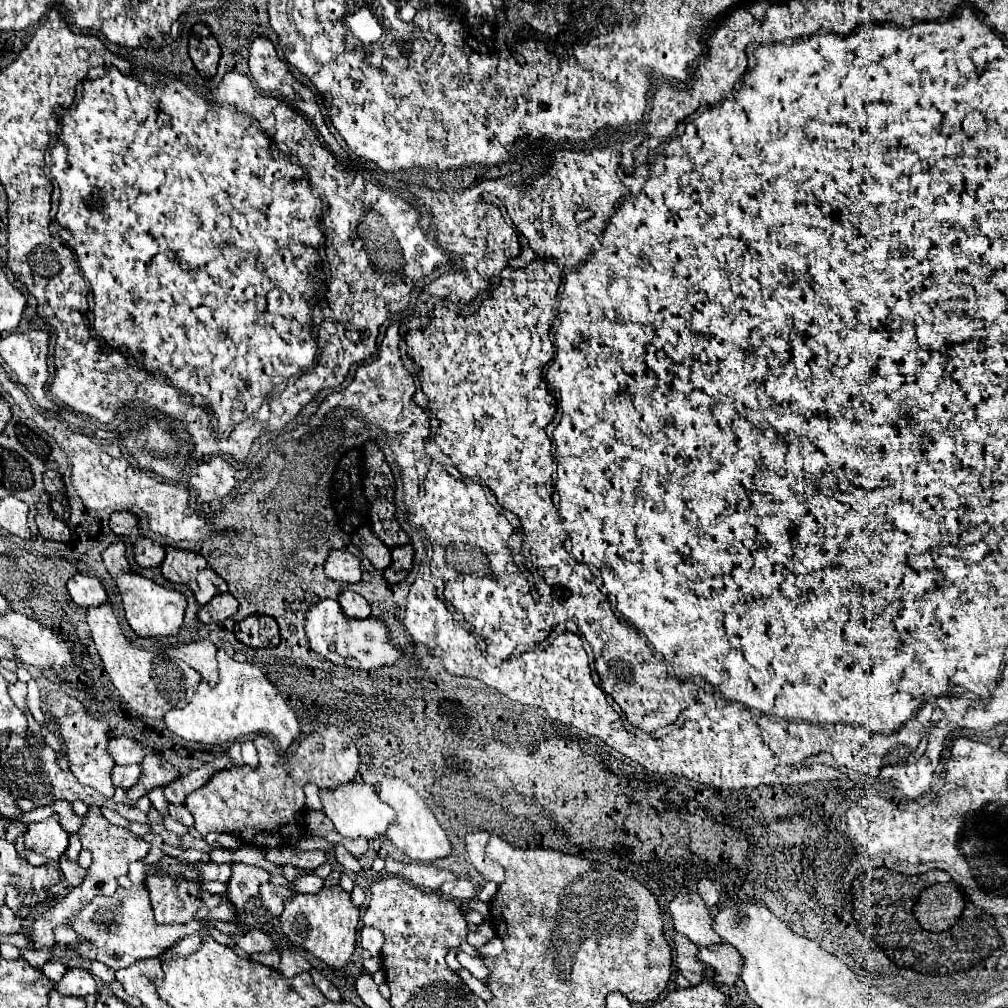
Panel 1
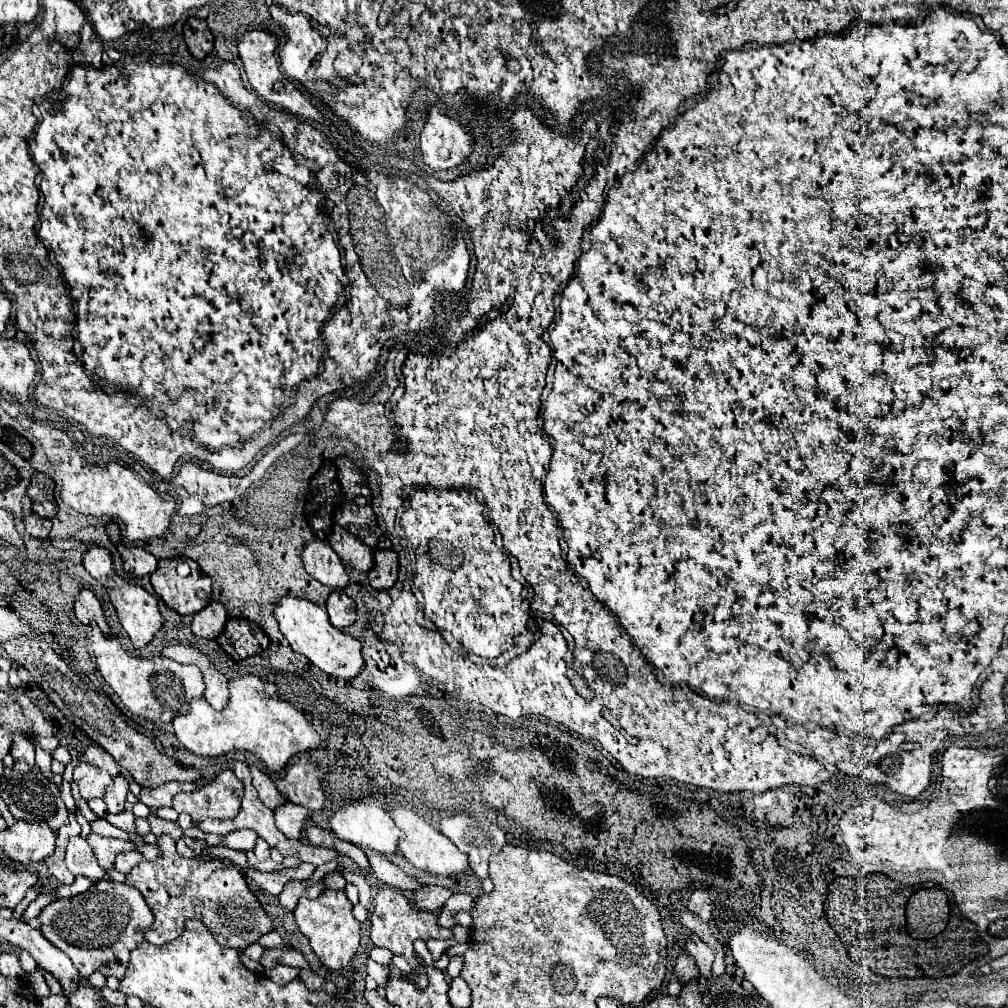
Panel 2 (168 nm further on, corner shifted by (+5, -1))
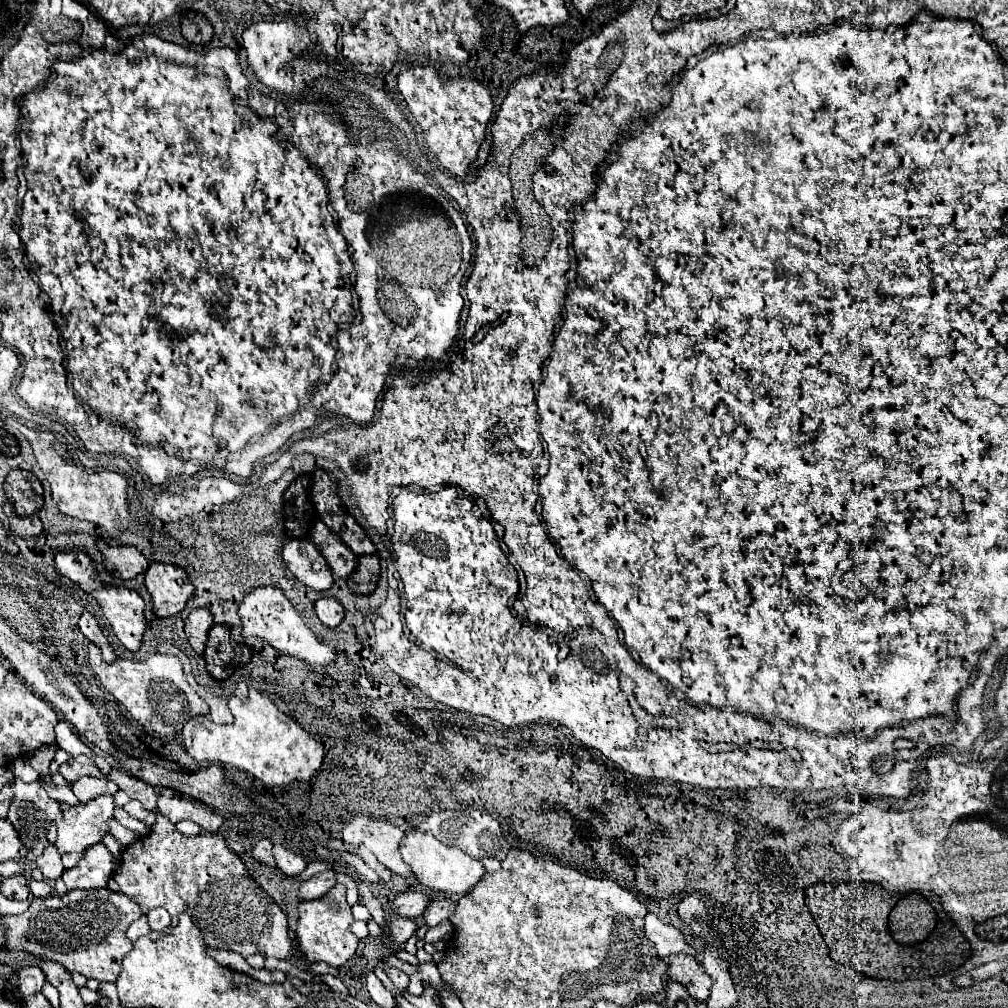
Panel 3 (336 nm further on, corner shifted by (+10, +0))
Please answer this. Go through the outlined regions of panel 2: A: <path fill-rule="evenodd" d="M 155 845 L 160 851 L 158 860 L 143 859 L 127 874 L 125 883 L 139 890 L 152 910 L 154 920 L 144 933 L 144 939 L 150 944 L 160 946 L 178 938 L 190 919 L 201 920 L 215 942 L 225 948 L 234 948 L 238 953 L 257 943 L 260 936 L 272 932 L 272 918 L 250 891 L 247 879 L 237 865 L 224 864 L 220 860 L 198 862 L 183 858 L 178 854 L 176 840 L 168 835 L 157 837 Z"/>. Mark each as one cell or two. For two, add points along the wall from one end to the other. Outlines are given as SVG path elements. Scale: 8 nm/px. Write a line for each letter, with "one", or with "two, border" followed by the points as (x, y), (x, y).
A: one

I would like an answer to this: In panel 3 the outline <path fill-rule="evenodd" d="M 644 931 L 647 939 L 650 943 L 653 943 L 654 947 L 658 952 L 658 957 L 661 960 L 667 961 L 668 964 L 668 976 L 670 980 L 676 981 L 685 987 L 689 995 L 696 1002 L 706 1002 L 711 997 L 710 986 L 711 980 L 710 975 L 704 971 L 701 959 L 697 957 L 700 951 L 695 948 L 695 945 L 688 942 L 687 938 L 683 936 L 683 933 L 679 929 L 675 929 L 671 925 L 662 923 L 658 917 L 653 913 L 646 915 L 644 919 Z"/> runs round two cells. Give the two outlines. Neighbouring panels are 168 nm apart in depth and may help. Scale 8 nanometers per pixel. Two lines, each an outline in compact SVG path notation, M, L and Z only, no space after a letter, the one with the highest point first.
M649 912L645 917L644 931L647 939L656 948L661 960L669 961L669 958L675 954L687 953L697 956L700 953L699 949L688 942L679 929L662 923L653 913Z
M687 953L675 954L669 958L668 976L685 987L696 1002L706 1002L711 997L710 975L704 971L701 959Z

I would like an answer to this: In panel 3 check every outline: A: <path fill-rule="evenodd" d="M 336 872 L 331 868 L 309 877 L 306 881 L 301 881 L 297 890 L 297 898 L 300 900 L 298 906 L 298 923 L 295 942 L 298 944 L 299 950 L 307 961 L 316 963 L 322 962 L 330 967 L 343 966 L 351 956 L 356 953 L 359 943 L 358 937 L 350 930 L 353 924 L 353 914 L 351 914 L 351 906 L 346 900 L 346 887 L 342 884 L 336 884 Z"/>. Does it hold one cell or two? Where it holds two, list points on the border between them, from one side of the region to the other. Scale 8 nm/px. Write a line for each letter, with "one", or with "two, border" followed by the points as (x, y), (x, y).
A: two, border (336, 884), (318, 898), (300, 901)

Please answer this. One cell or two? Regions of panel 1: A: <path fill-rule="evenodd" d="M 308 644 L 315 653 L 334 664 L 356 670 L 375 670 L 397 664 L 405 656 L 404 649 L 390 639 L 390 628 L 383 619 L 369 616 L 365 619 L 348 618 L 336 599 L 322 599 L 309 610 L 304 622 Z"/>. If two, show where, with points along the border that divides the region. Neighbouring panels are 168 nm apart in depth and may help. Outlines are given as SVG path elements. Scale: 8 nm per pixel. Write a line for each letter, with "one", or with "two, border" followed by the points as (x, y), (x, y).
A: one

